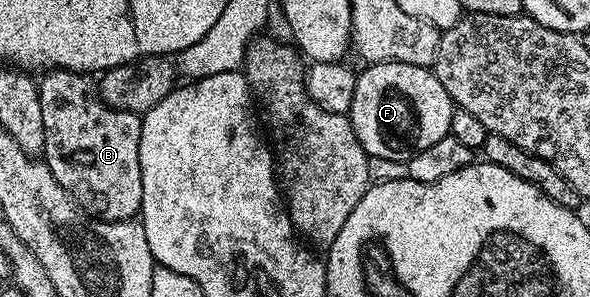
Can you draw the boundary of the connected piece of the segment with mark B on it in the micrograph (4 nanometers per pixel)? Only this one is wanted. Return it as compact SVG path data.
M53 69L42 74L38 82L41 99L41 123L45 123L45 147L41 157L53 171L53 179L65 187L65 191L83 212L101 221L129 221L142 210L141 203L141 127L140 114L110 109L103 104L97 85L88 74L74 73L68 69Z

